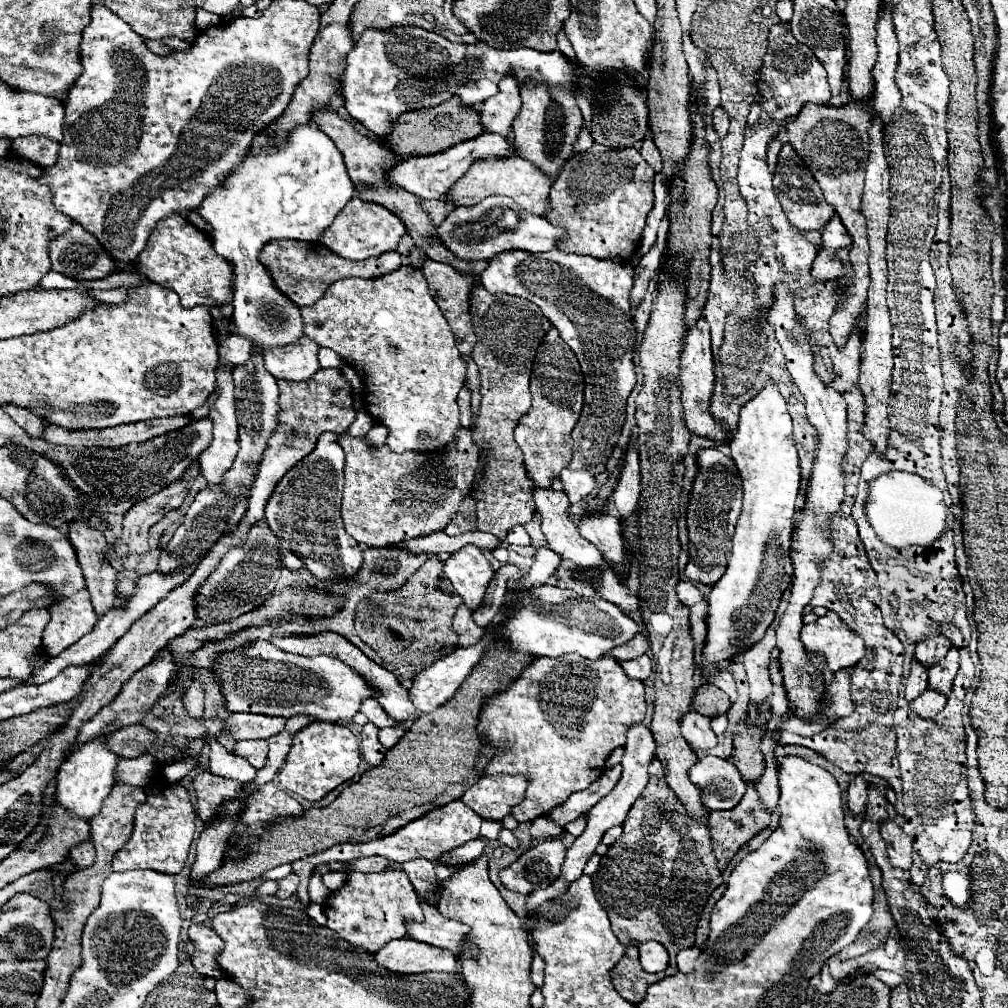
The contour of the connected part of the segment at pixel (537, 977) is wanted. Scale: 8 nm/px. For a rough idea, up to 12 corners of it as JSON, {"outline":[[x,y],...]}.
{"outline":[[534,952],[532,982],[542,986],[544,958]]}

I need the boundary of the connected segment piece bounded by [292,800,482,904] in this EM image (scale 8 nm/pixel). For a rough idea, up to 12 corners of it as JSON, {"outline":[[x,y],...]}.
{"outline":[[462,800],[428,812],[390,836],[340,844],[292,864],[308,898],[316,864],[372,854],[434,860],[480,832]]}

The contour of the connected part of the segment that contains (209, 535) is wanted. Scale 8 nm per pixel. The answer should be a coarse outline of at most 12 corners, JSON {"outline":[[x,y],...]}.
{"outline":[[260,354],[236,366],[240,450],[162,548],[158,572],[196,564],[252,488],[278,428],[278,386]]}

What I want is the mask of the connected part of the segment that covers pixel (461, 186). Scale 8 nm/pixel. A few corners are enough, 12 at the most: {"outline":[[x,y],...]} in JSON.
{"outline":[[518,156],[474,160],[444,194],[474,206],[510,196],[544,216],[552,180]]}

